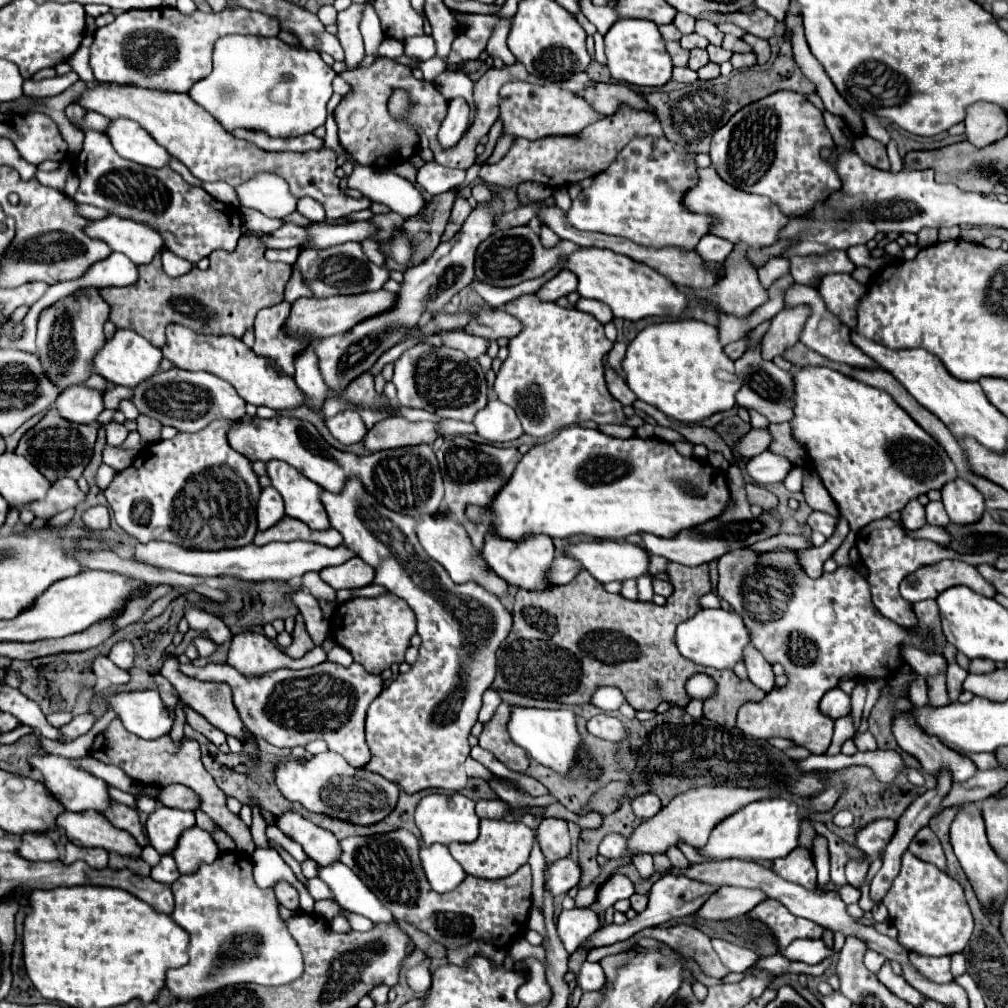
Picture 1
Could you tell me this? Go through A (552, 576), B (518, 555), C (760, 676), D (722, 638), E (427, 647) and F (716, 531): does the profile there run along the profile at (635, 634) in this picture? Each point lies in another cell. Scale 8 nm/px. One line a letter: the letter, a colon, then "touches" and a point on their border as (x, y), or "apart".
A: touches (564, 583)
B: touches (534, 589)
C: touches (757, 685)
D: touches (686, 657)
E: touches (499, 646)
F: touches (686, 565)

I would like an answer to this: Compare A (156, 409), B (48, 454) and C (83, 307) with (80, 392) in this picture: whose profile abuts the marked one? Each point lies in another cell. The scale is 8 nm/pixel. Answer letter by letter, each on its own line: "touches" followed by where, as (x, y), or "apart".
A: apart
B: touches (70, 421)
C: touches (73, 385)

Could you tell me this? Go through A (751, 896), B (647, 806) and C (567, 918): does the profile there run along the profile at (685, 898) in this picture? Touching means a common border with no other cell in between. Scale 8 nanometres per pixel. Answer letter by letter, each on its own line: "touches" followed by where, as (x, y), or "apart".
A: touches (705, 902)
B: apart
C: touches (589, 936)

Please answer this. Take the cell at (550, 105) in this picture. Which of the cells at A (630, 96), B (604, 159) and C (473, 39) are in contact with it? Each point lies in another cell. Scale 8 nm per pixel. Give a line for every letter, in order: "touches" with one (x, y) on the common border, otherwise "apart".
A: touches (593, 107)
B: touches (560, 135)
C: apart

